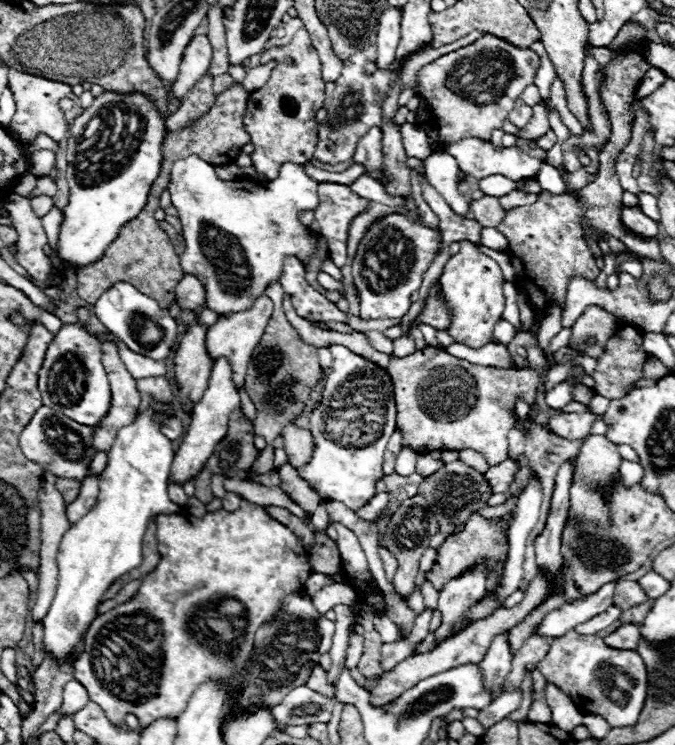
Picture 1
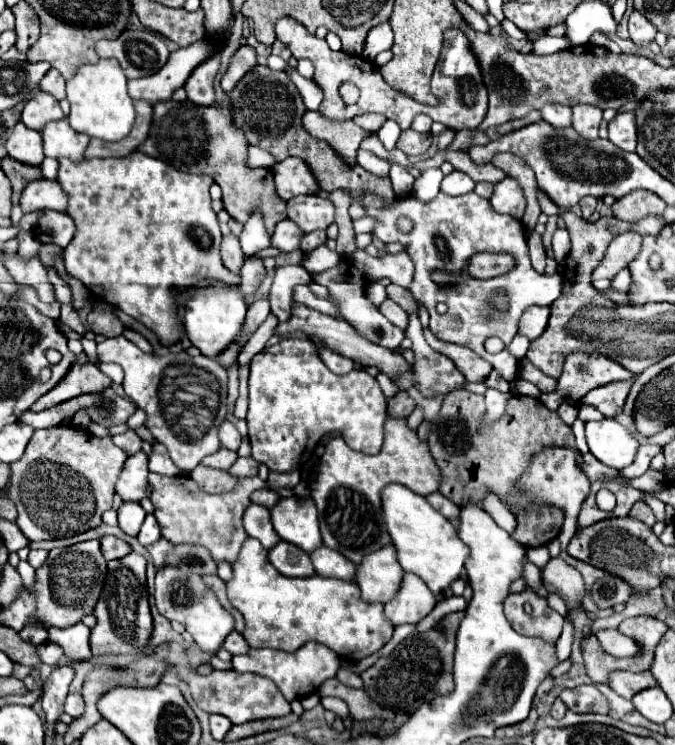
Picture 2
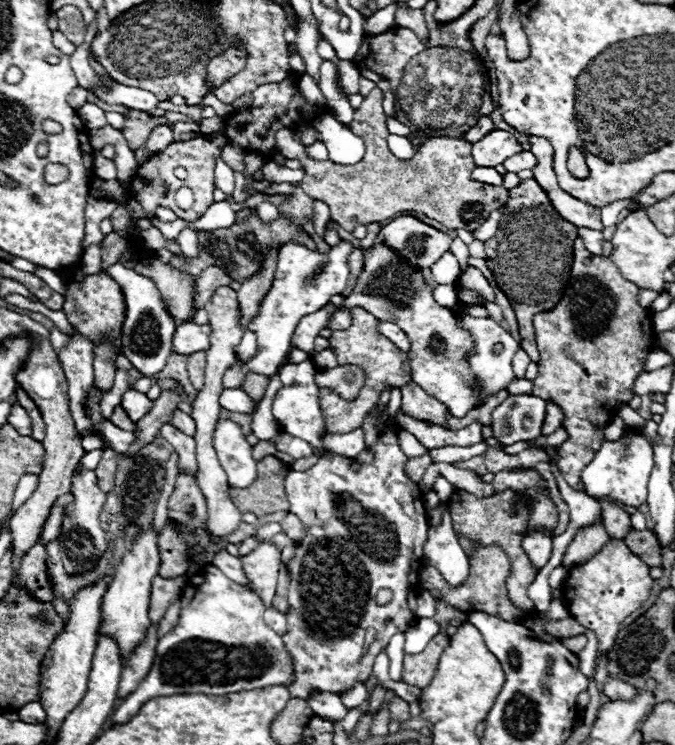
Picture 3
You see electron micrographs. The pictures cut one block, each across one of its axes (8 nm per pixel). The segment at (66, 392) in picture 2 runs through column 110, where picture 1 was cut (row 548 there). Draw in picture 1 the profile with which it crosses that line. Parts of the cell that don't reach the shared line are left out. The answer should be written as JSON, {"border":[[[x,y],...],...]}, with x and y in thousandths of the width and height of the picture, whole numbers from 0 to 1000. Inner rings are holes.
{"border":[[[563,736],[563,749],[569,754],[569,762],[572,762],[572,773],[581,779],[584,776],[584,768],[590,762],[590,754],[587,746],[581,741],[575,741],[572,736]]]}

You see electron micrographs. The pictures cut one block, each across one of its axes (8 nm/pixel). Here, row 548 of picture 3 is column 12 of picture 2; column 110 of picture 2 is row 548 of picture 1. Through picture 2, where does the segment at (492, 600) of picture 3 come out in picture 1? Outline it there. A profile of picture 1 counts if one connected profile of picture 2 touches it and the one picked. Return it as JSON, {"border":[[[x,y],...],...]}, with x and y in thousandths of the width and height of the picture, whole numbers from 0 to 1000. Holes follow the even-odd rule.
{"border":[[[702,690],[702,693],[696,693],[696,701],[690,701],[687,714],[673,717],[673,719],[664,719],[658,725],[658,730],[649,736],[649,752],[646,752],[649,757],[643,757],[643,765],[634,768],[631,776],[643,784],[646,792],[655,792],[655,787],[664,779],[687,770],[693,762],[699,762],[714,749],[720,749],[720,760],[726,765],[732,765],[732,760],[741,754],[738,749],[744,746],[744,741],[753,738],[753,733],[744,725],[747,725],[747,719],[744,719],[741,698],[720,698],[711,690]]]}

